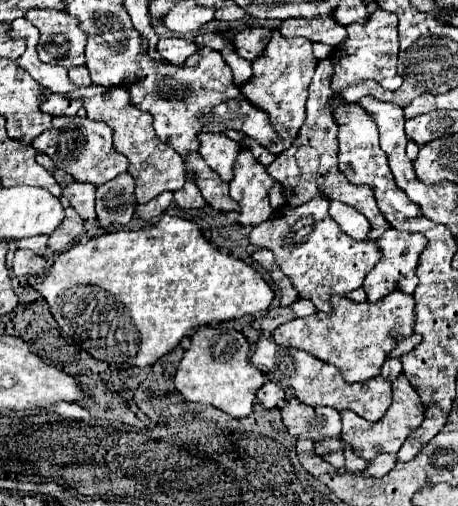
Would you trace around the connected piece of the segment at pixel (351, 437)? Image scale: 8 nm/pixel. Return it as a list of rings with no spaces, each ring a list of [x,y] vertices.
[[[400,374],[392,383],[393,401],[392,406],[388,408],[388,412],[384,414],[384,418],[380,418],[378,422],[366,422],[360,416],[356,416],[350,410],[342,410],[342,440],[346,444],[352,446],[354,454],[364,458],[364,460],[372,460],[374,456],[382,454],[382,452],[398,452],[400,446],[404,444],[404,440],[422,424],[424,420],[424,404],[418,396],[418,392],[412,388],[412,384],[408,382],[408,378],[404,374]]]

